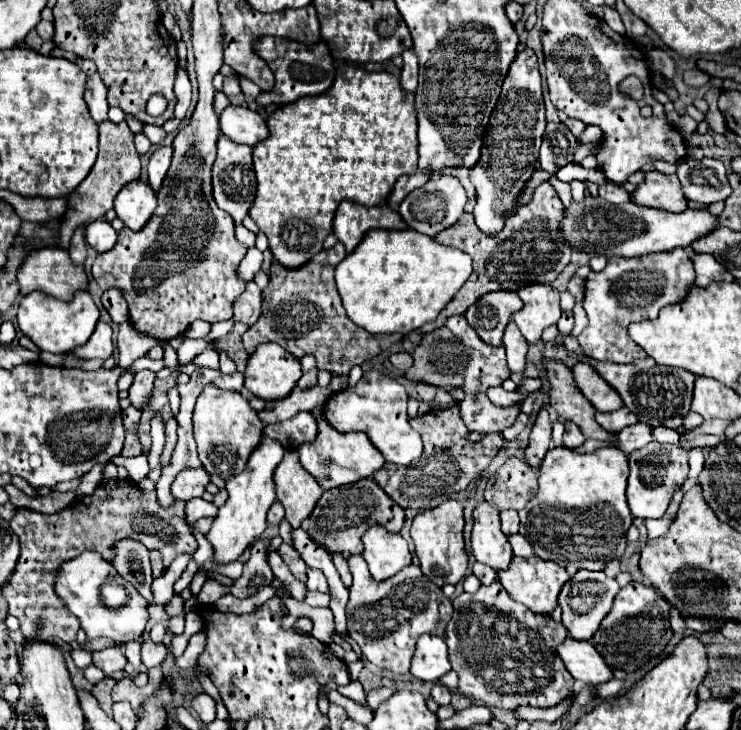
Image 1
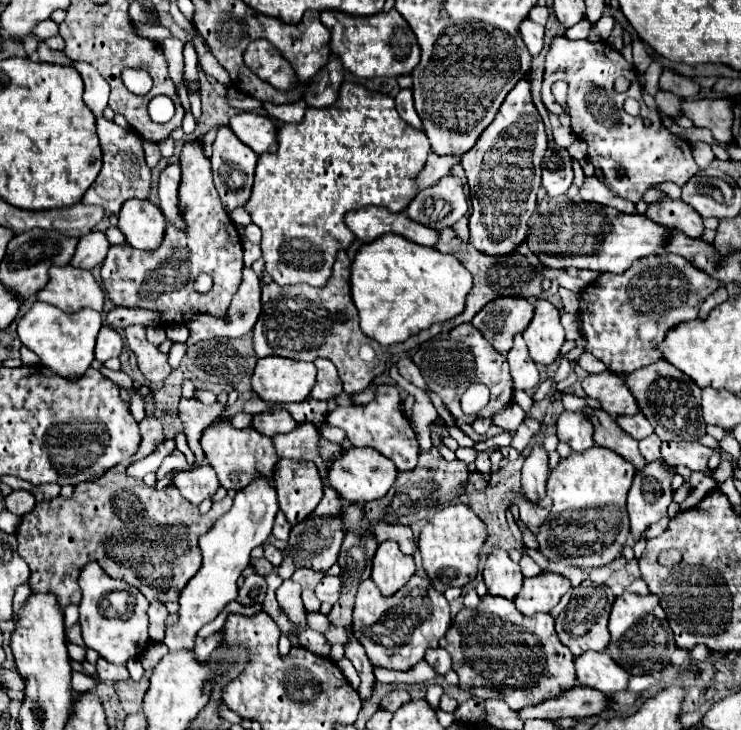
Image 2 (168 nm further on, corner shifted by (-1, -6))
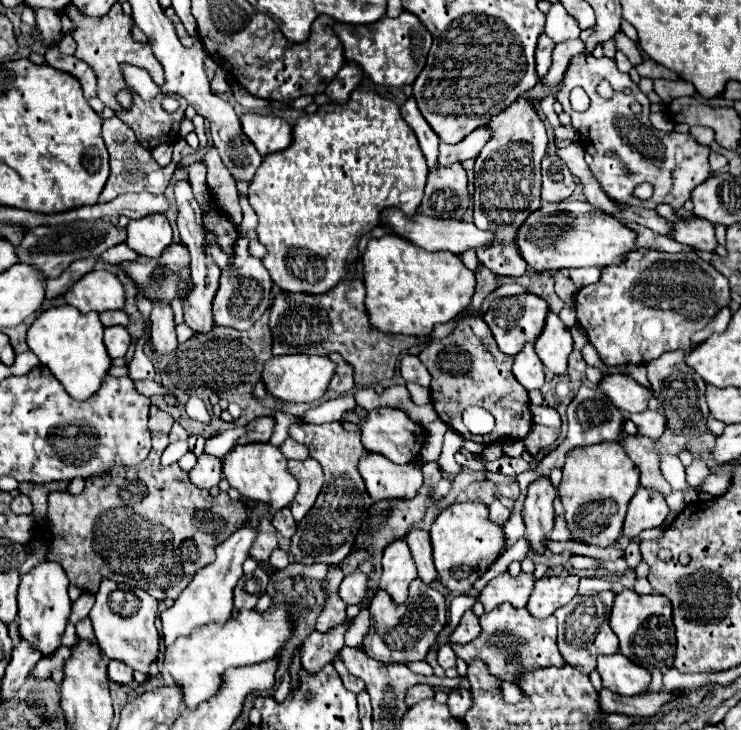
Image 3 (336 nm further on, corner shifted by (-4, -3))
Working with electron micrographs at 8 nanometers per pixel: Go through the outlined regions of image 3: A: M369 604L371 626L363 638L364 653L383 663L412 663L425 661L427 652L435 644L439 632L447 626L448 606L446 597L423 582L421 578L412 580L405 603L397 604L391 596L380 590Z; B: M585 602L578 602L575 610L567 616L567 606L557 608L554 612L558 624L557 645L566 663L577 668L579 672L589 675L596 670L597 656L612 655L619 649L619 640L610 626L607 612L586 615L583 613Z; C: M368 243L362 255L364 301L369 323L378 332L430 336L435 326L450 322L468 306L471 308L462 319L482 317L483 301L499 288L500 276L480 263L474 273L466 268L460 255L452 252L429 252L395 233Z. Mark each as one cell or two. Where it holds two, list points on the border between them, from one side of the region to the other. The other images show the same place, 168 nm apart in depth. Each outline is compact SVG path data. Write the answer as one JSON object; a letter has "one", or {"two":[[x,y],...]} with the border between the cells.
{"A":"one","B":"one","C":{"two":[[474,273],[475,290],[470,300],[470,305]]}}

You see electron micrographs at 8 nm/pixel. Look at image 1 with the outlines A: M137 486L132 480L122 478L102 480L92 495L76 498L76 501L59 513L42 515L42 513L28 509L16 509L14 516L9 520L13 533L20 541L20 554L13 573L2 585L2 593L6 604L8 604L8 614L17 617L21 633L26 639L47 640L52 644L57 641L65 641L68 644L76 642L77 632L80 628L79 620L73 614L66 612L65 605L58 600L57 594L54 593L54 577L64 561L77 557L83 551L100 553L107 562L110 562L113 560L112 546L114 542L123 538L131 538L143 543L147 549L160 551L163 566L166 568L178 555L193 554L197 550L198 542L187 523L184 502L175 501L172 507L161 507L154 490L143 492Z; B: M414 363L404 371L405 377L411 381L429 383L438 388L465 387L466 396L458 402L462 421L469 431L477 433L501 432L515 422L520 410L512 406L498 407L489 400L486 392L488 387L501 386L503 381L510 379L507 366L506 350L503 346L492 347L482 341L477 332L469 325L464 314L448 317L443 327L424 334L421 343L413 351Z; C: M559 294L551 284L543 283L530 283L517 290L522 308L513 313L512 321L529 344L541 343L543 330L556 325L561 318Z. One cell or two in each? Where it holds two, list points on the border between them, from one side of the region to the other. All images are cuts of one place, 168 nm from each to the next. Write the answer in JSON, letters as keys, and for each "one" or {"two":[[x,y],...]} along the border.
{"A":"one","B":"one","C":"one"}

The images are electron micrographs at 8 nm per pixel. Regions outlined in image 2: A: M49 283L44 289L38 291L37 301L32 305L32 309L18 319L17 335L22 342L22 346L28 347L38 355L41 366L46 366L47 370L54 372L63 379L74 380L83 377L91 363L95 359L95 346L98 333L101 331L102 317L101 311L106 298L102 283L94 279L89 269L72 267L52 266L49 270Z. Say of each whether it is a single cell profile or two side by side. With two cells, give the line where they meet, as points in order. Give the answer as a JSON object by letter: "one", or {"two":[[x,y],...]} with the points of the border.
{"A":{"two":[[37,301],[42,300],[58,306],[66,313],[73,313],[85,307],[99,312]]}}

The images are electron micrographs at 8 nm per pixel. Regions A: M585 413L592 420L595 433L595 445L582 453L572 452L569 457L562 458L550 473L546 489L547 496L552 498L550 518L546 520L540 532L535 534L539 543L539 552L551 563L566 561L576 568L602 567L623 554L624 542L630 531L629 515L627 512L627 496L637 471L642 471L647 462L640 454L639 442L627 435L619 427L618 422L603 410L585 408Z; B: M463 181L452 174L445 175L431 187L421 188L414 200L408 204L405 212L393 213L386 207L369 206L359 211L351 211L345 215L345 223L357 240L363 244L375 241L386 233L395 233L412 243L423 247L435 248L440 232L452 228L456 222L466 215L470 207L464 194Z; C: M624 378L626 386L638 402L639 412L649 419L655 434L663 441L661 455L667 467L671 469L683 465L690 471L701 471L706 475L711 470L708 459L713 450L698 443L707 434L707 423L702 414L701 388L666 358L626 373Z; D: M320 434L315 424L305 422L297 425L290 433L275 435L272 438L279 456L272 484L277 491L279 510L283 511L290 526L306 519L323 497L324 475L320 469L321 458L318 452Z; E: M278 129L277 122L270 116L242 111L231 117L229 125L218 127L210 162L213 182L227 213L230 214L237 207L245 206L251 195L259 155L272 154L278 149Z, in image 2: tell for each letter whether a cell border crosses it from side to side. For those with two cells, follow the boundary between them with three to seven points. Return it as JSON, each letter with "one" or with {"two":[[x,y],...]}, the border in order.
{"A":{"two":[[595,445],[598,444],[614,450],[637,470]]},"B":{"two":[[406,212],[408,216],[417,222],[435,228],[439,232]]},"C":{"two":[[663,442],[669,440],[697,442]]},"D":{"two":[[279,458],[311,460],[319,467]]},"E":{"two":[[229,125],[229,128],[258,156]]}}

